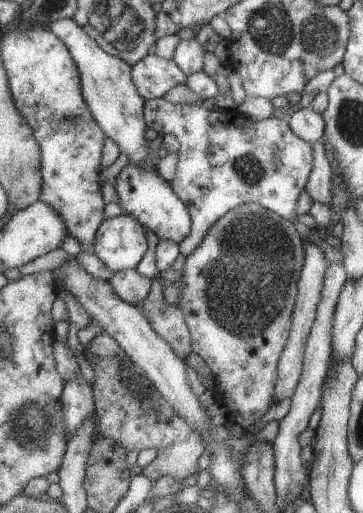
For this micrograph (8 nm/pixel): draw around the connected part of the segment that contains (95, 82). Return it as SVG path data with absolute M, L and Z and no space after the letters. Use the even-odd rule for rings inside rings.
M73 19L51 21L46 28L67 45L80 74L81 94L101 130L120 146L121 152L128 154L129 163L151 165L157 169L155 165L159 159L157 155L149 153L148 140L144 137L147 130L144 119L145 100L133 82L131 64L107 54Z

